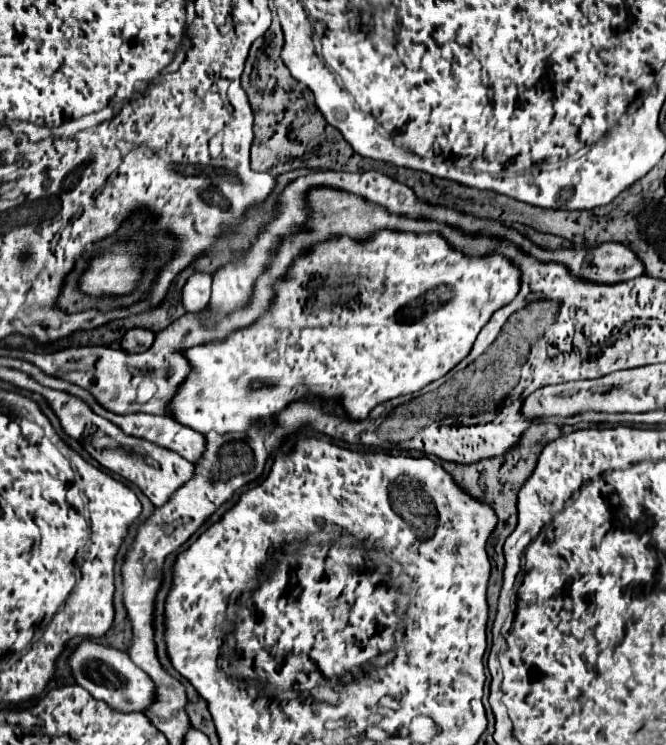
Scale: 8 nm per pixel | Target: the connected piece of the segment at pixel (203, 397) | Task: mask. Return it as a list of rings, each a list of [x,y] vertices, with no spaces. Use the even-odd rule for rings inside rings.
[[[377,231],[369,239],[368,243],[358,243],[350,237],[340,237],[340,239],[330,239],[324,245],[318,245],[310,255],[304,255],[296,258],[292,267],[288,270],[284,277],[284,281],[280,281],[276,285],[276,301],[270,307],[270,311],[266,311],[254,325],[240,329],[236,333],[232,333],[226,341],[214,341],[208,345],[200,345],[200,347],[192,347],[186,351],[186,357],[192,365],[192,375],[180,385],[170,409],[176,417],[178,423],[192,427],[194,431],[206,435],[208,431],[216,431],[216,433],[236,433],[236,431],[248,431],[256,421],[264,421],[268,427],[274,425],[274,415],[278,411],[282,411],[288,403],[300,399],[306,393],[318,393],[320,397],[340,397],[342,405],[346,405],[346,413],[350,415],[350,419],[364,419],[378,403],[388,401],[392,397],[398,395],[406,395],[406,393],[414,393],[422,387],[426,387],[428,383],[432,383],[434,379],[446,375],[450,369],[454,369],[472,349],[472,343],[476,339],[476,335],[480,333],[480,329],[488,323],[488,319],[492,317],[494,311],[498,311],[500,307],[508,305],[520,289],[520,271],[502,255],[488,255],[488,257],[466,257],[456,253],[456,249],[452,249],[440,235],[430,233],[430,235],[412,235],[412,233],[398,233],[398,231]],[[306,285],[326,285],[326,289],[318,289],[318,293],[314,293],[314,297],[310,297],[310,293],[306,293]],[[330,297],[342,297],[342,301],[338,301],[338,305],[330,305]],[[252,377],[262,379],[266,383],[270,383],[270,387],[262,387],[258,391],[252,391],[248,385],[252,381]]]

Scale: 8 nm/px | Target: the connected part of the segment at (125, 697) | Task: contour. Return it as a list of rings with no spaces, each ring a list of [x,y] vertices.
[[[84,639],[68,657],[68,665],[72,677],[80,687],[84,687],[92,697],[106,701],[110,707],[130,713],[130,711],[144,711],[154,699],[154,683],[142,669],[138,669],[124,651],[114,647],[106,647]]]

